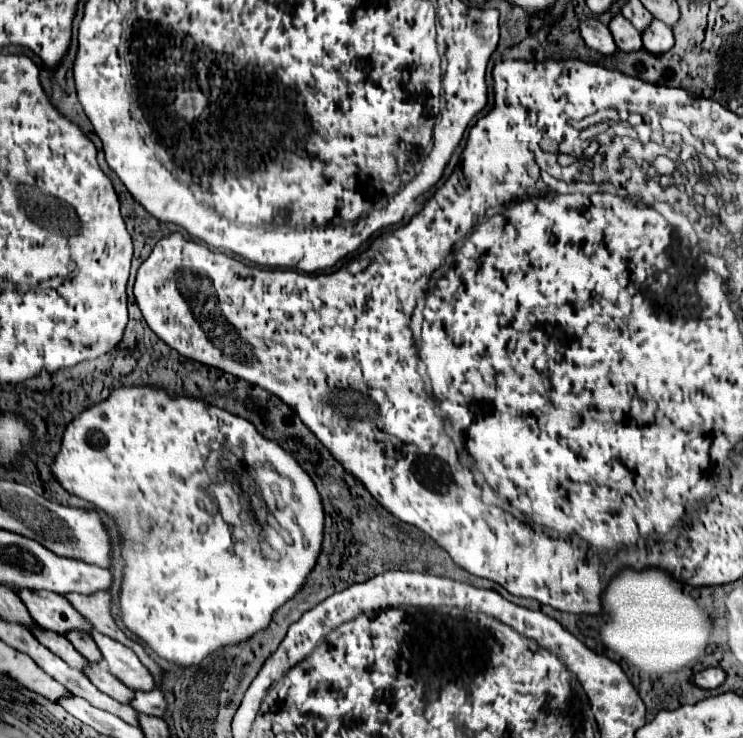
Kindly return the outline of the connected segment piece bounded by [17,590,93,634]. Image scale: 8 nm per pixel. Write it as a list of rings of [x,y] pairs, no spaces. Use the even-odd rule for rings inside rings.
[[[21,590],[17,594],[23,598],[27,610],[41,628],[53,630],[57,634],[67,634],[71,630],[87,634],[93,632],[91,624],[87,624],[87,618],[83,618],[83,614],[79,614],[61,594],[47,590]]]

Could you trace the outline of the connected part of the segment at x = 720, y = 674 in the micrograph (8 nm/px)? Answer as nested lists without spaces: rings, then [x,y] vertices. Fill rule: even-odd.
[[[707,668],[699,674],[695,674],[695,684],[701,688],[717,688],[719,684],[725,682],[725,670],[721,668]]]

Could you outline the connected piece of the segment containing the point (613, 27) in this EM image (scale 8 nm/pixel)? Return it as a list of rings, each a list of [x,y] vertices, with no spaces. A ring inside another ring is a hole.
[[[619,14],[611,20],[609,24],[609,30],[615,38],[615,44],[621,52],[637,52],[637,50],[643,50],[643,40],[641,40],[641,34],[635,32],[635,28]]]

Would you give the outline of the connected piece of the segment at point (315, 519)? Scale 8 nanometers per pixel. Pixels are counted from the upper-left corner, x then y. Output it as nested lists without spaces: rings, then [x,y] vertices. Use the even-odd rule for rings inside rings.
[[[123,386],[123,388],[117,388],[117,390],[111,392],[111,396],[105,402],[99,402],[99,404],[87,408],[79,418],[75,418],[65,428],[61,452],[57,454],[51,470],[53,470],[55,478],[59,480],[59,484],[69,494],[79,496],[79,498],[95,504],[95,508],[101,508],[101,510],[109,512],[109,515],[115,519],[121,537],[122,557],[127,562],[125,576],[123,576],[123,586],[121,586],[121,614],[123,614],[121,618],[123,618],[123,624],[131,632],[135,632],[143,642],[149,642],[149,646],[161,658],[177,664],[177,666],[199,664],[203,658],[207,658],[209,654],[213,654],[217,648],[243,642],[243,640],[251,638],[255,632],[267,628],[273,612],[279,606],[283,606],[289,598],[293,598],[295,592],[299,592],[299,588],[305,584],[305,578],[313,570],[313,566],[317,562],[317,556],[319,556],[319,550],[321,550],[321,540],[323,540],[323,508],[321,508],[319,494],[317,494],[315,484],[309,478],[309,474],[303,468],[299,468],[297,460],[289,452],[285,452],[277,442],[263,438],[255,430],[255,426],[251,422],[247,422],[247,420],[243,420],[239,416],[233,416],[227,410],[221,410],[217,406],[211,406],[211,404],[205,404],[201,400],[195,400],[195,398],[169,396],[165,390],[151,388],[151,386]],[[225,446],[237,446],[234,449],[241,449],[239,458],[243,462],[243,478],[239,485],[242,489],[242,495],[248,497],[251,502],[255,518],[263,530],[261,538],[271,540],[271,544],[275,544],[275,548],[279,548],[279,571],[270,571],[270,566],[262,566],[262,557],[260,554],[257,557],[252,557],[254,553],[251,552],[246,552],[245,554],[247,544],[237,544],[235,541],[249,540],[245,530],[240,526],[236,526],[235,536],[233,536],[231,526],[224,521],[219,511],[215,494],[209,489],[209,478],[207,478],[207,472],[205,472],[204,468],[205,462],[211,450],[225,448]]]

